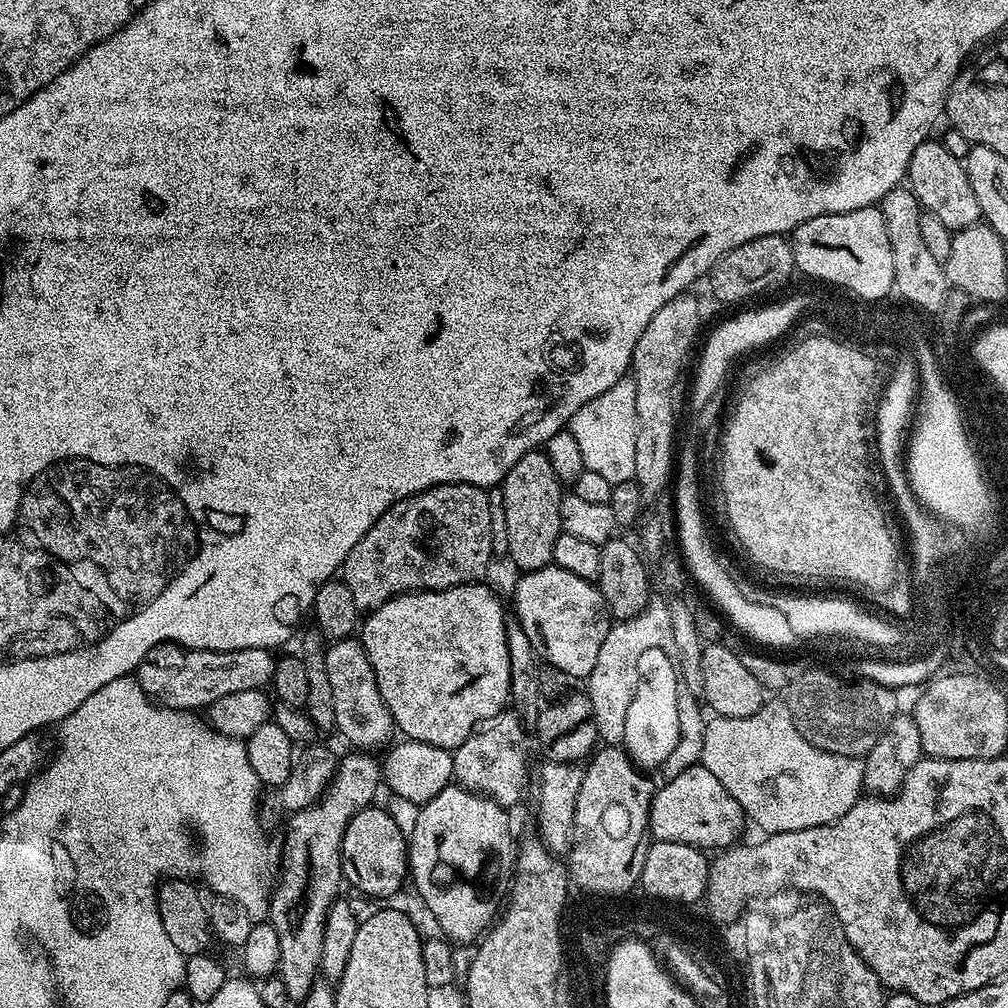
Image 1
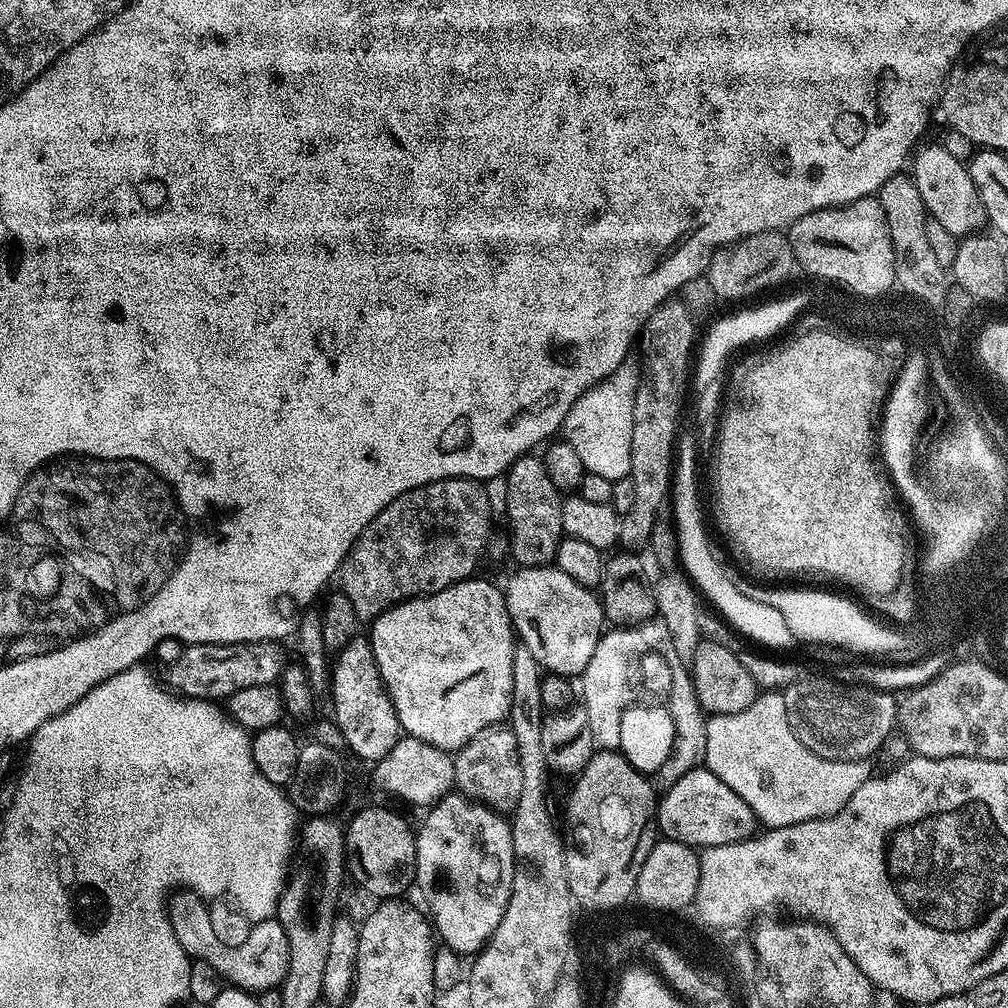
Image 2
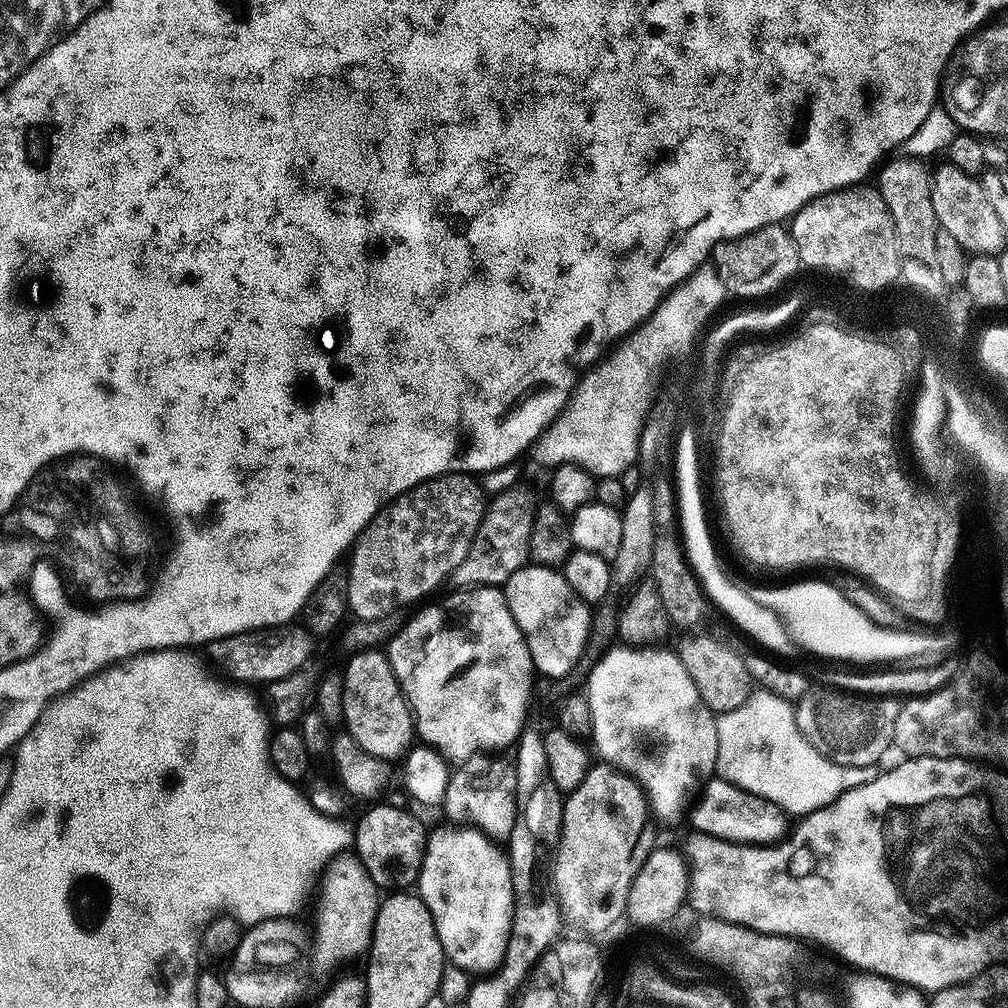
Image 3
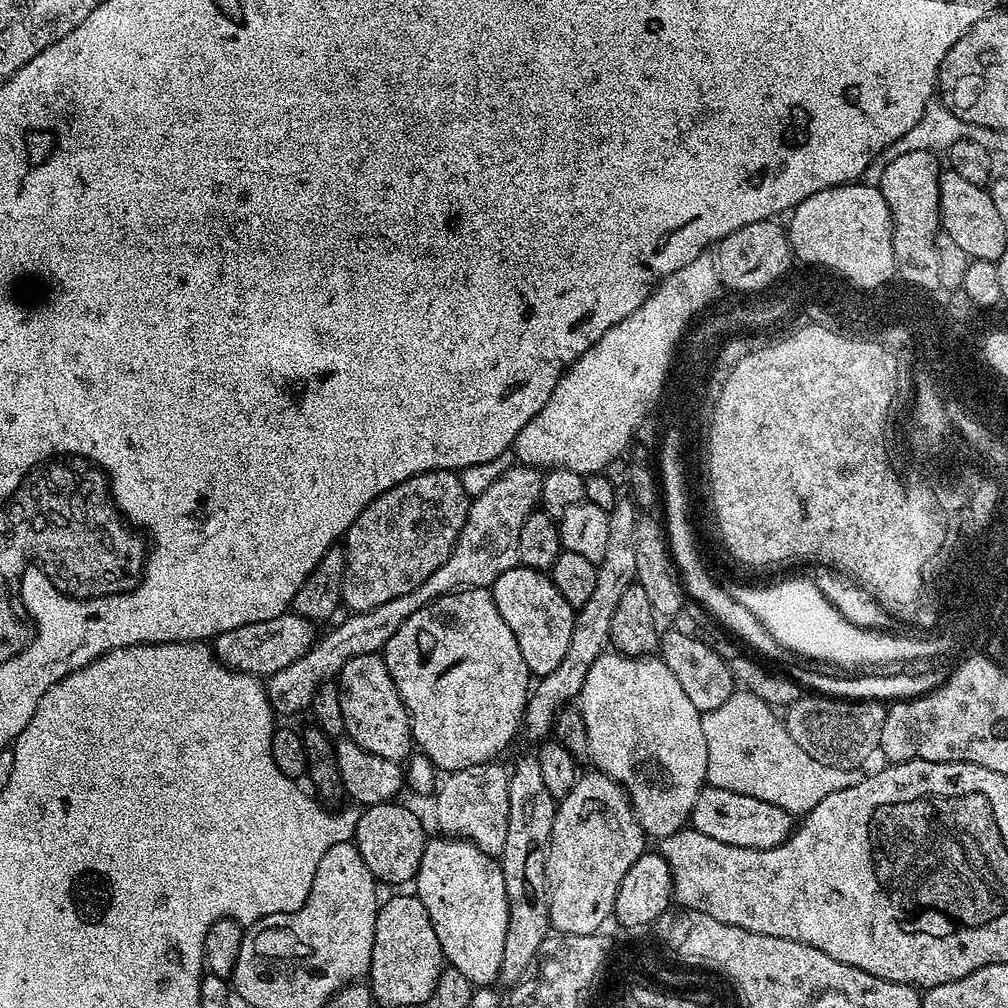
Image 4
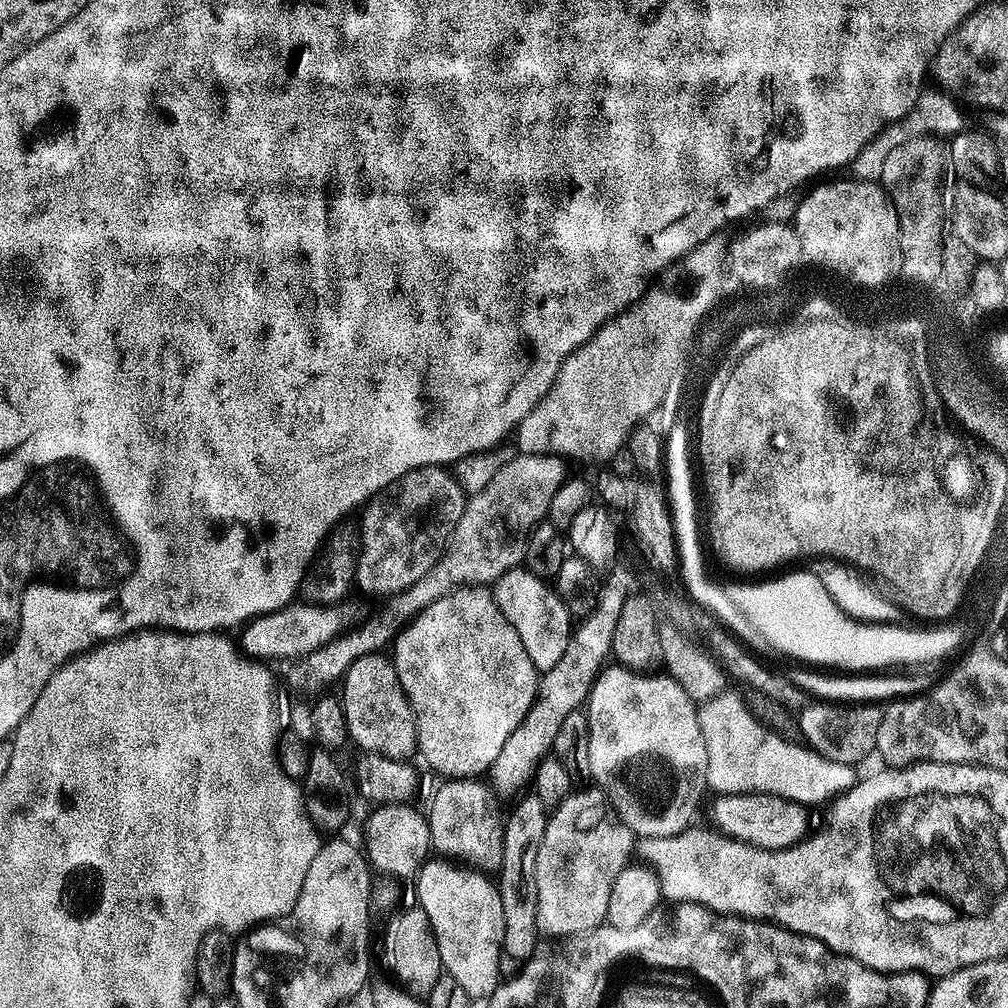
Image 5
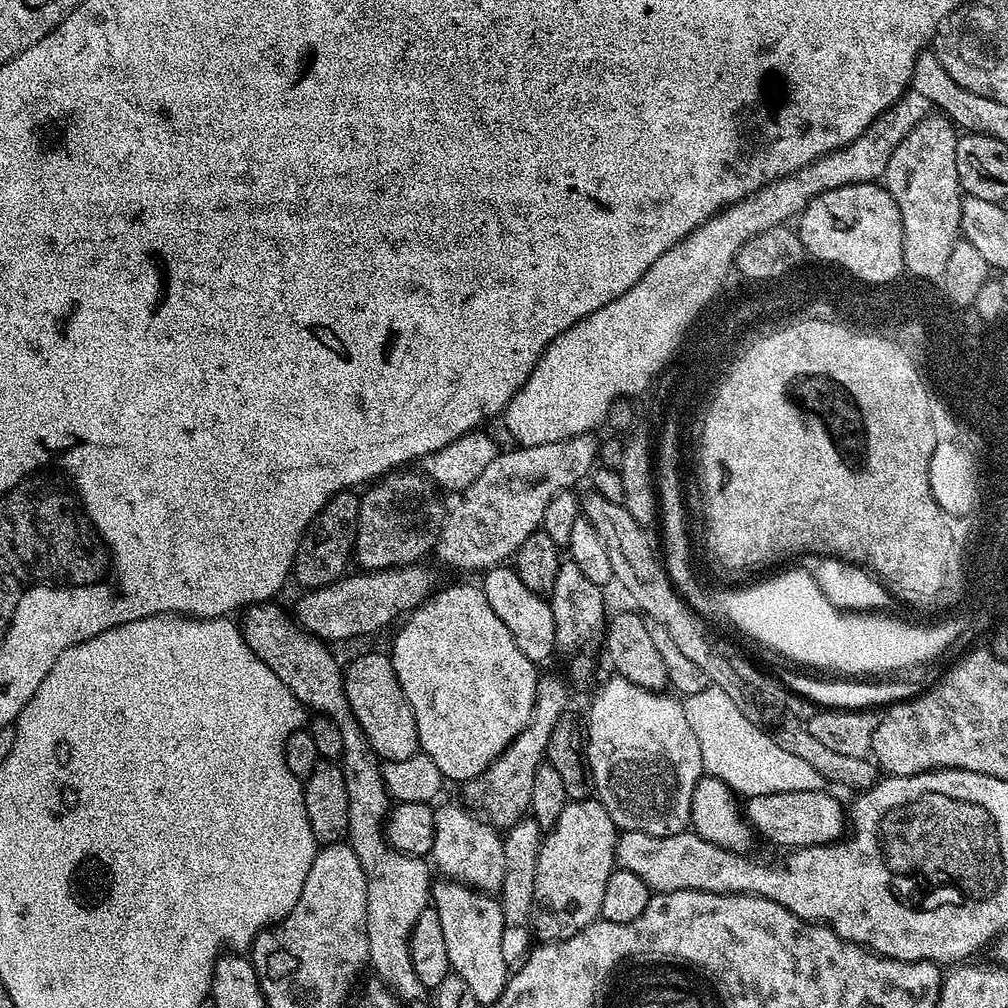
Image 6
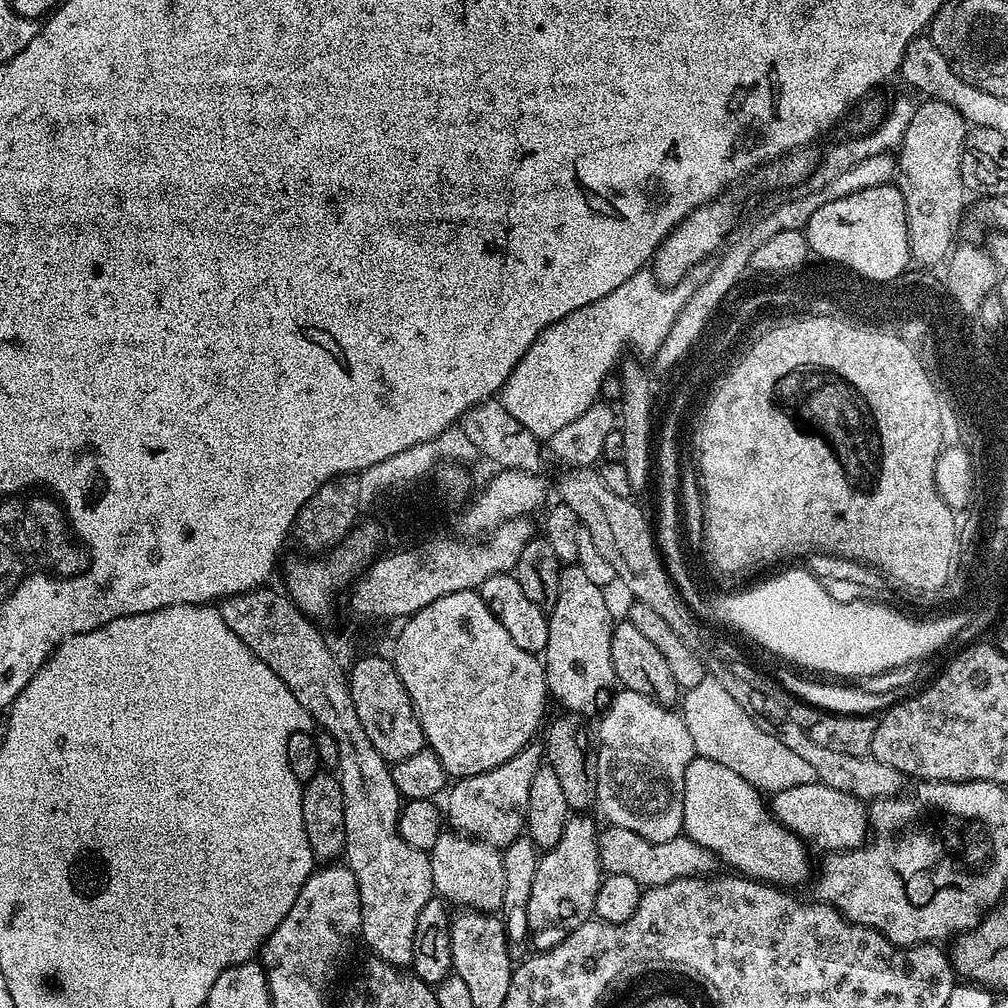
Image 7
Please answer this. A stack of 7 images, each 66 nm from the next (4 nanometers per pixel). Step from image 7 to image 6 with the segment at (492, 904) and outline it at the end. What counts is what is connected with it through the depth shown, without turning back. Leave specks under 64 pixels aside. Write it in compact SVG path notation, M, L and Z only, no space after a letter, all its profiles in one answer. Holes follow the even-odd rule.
M444 804L435 809L436 829L434 846L430 853L431 863L437 873L440 871L441 877L455 880L467 888L476 889L477 892L499 893L506 878L506 854L501 833L471 807L460 804Z

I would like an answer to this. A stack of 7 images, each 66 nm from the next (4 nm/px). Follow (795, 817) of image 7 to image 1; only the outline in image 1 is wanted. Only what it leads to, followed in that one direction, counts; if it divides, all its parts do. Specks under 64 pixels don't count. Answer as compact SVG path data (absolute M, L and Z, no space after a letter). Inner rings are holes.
M684 766L669 784L655 789L652 807L651 825L654 826L654 838L662 842L682 842L701 850L716 848L727 850L741 839L746 817L742 806L702 766Z

